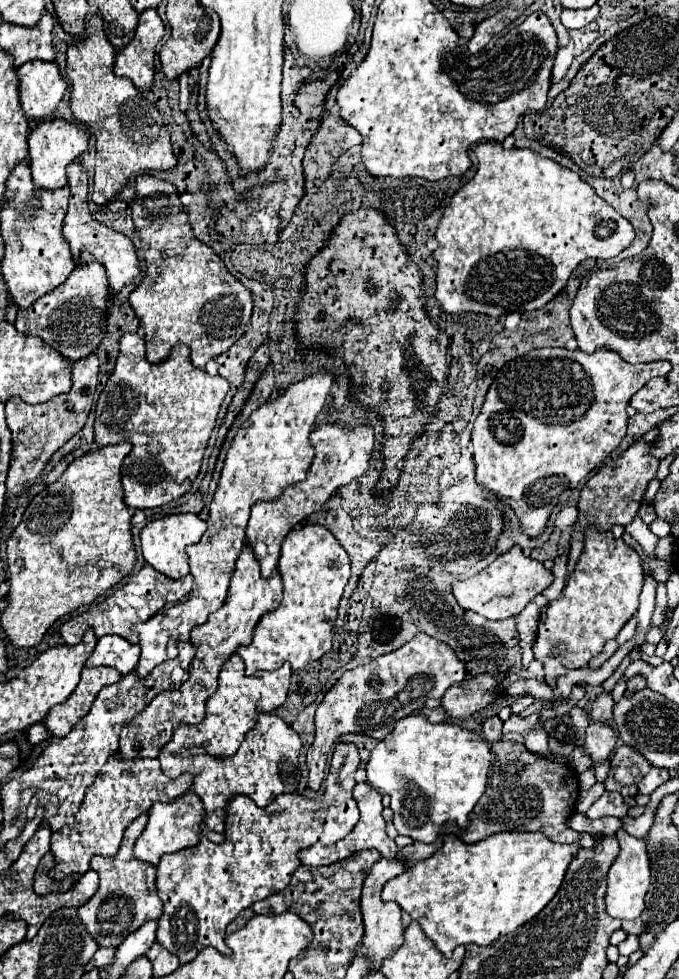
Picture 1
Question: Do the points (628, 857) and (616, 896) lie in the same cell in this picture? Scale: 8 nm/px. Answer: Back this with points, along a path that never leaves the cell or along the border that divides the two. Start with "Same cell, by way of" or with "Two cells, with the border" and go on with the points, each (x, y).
Same cell, by way of (625, 875)

